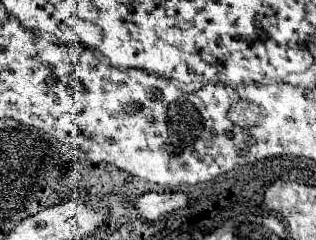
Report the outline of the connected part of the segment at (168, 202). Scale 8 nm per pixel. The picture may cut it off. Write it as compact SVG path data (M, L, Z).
M177 191L177 193L145 193L137 199L135 207L145 219L159 219L161 215L189 205L189 195Z

